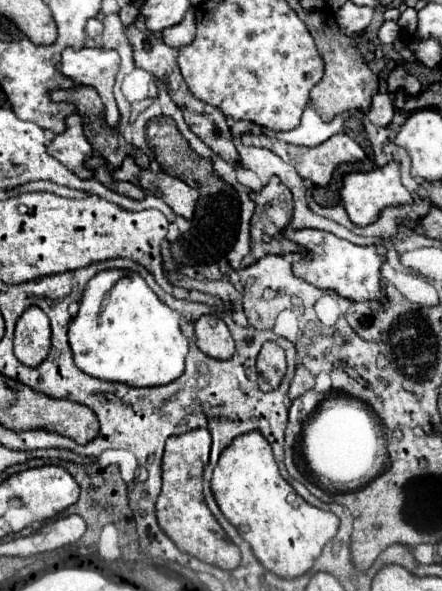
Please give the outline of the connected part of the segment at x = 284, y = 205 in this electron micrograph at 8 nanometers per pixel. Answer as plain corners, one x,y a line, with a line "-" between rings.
272,177
262,191
252,193
252,199
256,201
256,213
252,217
252,251
242,261
242,267
250,267
270,253
284,255
284,249
278,249
272,243
276,243
274,239
280,237
292,219
294,199
290,191
286,199
286,191
288,187
278,177

